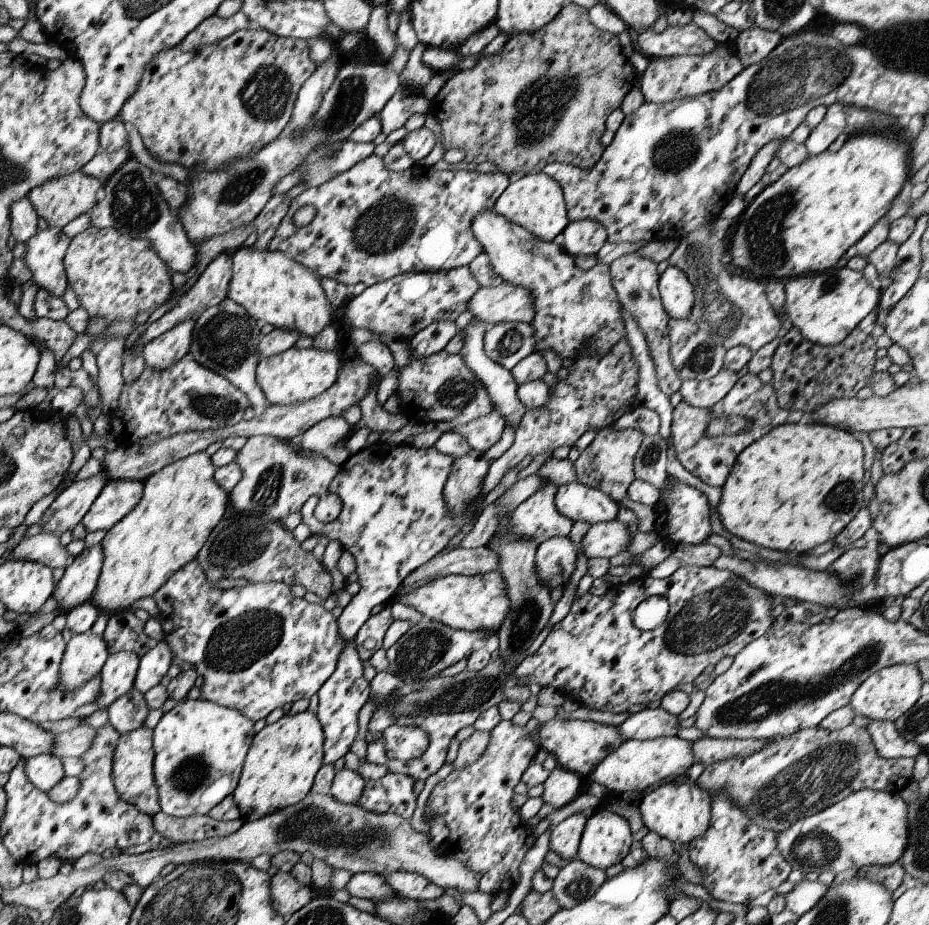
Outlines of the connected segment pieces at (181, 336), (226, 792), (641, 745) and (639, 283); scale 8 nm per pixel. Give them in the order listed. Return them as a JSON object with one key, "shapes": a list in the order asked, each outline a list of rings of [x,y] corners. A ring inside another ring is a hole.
{"shapes":[[[[185,318],[180,324],[176,324],[172,330],[163,332],[158,338],[150,340],[144,346],[142,354],[145,366],[160,372],[160,370],[170,368],[172,364],[176,364],[184,357],[189,356],[194,329],[195,319]]],[[[200,699],[196,700],[182,700],[179,701],[172,710],[165,712],[160,718],[158,724],[153,729],[153,747],[155,752],[154,759],[154,780],[156,780],[156,788],[158,788],[158,800],[162,812],[167,815],[172,815],[173,817],[189,817],[194,815],[208,815],[208,812],[216,806],[219,802],[222,802],[224,798],[232,795],[234,789],[237,787],[238,781],[240,780],[241,770],[252,744],[252,740],[255,736],[254,723],[247,716],[244,716],[241,712],[236,709],[224,708],[219,704],[214,704],[214,702],[206,702]]],[[[678,735],[643,741],[625,739],[620,748],[616,748],[606,760],[601,760],[600,764],[596,765],[594,772],[587,779],[591,783],[596,782],[608,791],[616,793],[632,791],[642,793],[650,790],[654,785],[661,785],[662,780],[664,783],[668,777],[670,780],[676,778],[683,781],[689,769],[694,765],[692,743],[681,739]]],[[[630,253],[626,256],[616,258],[609,265],[612,277],[612,286],[616,291],[619,303],[622,308],[631,314],[631,317],[641,328],[648,350],[654,363],[658,388],[670,398],[672,394],[680,390],[682,381],[678,378],[678,370],[672,366],[670,352],[670,317],[664,310],[661,294],[659,292],[658,268],[656,262],[650,258],[642,258],[640,254]]]]}

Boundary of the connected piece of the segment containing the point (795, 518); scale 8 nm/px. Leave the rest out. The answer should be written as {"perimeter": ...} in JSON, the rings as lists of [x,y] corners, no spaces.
{"perimeter":[[[784,423],[738,454],[717,510],[724,528],[746,542],[795,556],[832,540],[863,506],[865,450],[856,435],[827,424]]]}

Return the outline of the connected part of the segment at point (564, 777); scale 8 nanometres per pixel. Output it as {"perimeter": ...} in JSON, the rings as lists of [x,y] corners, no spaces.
{"perimeter":[[[556,765],[543,784],[544,790],[541,794],[543,802],[552,805],[553,810],[560,810],[578,796],[581,778],[574,772]]]}

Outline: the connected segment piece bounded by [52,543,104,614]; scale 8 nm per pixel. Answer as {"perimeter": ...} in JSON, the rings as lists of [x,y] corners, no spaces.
{"perimeter":[[[102,543],[85,548],[65,568],[52,592],[52,598],[58,601],[56,610],[60,613],[66,614],[91,600],[104,562],[102,548]]]}

